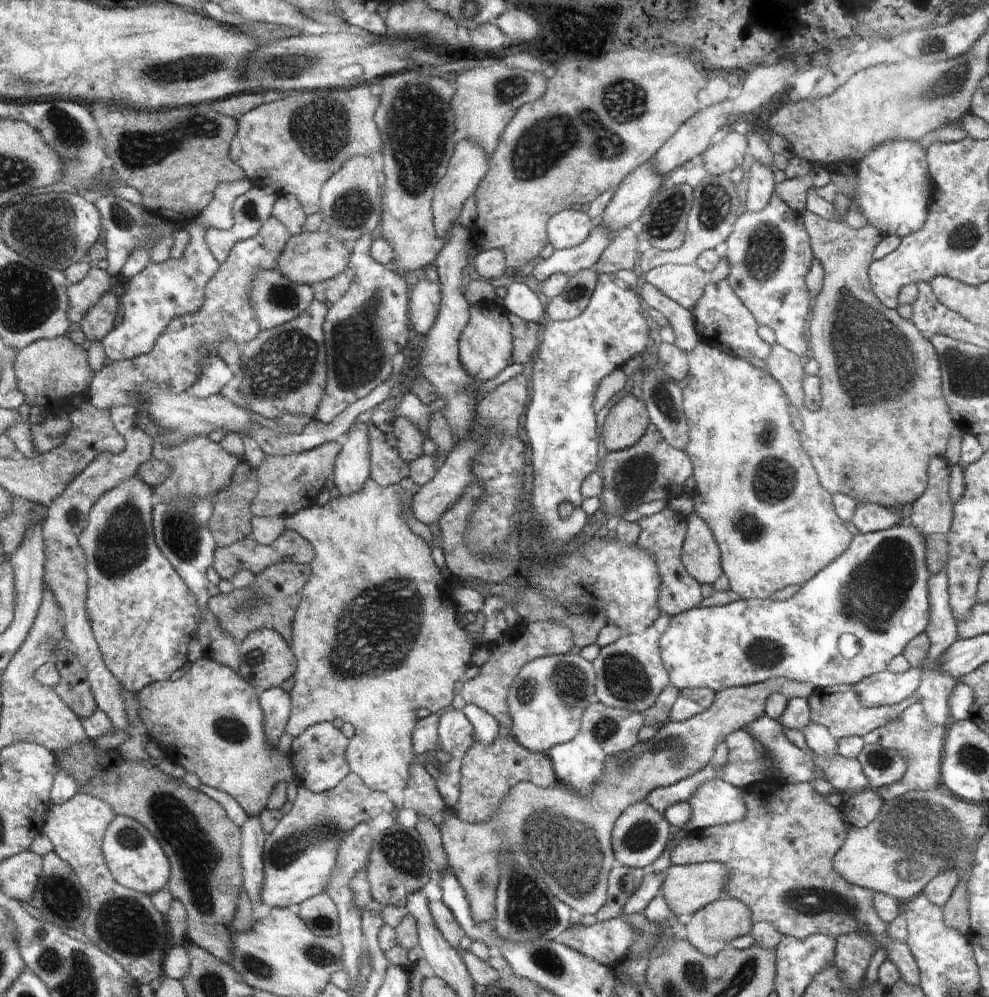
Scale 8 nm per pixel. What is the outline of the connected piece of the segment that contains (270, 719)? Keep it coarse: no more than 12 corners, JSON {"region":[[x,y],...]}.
{"region":[[266,689],[258,697],[272,747],[291,714],[288,692]]}

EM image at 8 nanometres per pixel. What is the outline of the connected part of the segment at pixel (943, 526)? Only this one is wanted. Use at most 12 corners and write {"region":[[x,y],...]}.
{"region":[[930,460],[927,490],[907,521],[926,536],[951,531],[953,467]]}

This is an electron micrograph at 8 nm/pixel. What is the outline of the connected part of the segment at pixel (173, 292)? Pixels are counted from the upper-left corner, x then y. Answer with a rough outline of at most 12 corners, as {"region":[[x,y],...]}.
{"region":[[197,220],[182,259],[128,283],[125,319],[102,340],[112,361],[154,351],[204,307],[222,265]]}

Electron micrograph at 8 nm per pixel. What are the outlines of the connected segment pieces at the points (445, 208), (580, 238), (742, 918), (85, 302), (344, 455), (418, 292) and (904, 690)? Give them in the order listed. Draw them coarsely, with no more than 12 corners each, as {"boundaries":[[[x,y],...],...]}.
{"boundaries":[[[460,141],[436,186],[435,232],[448,238],[490,161]],[[562,210],[548,224],[554,249],[582,244],[595,221],[580,210]],[[725,892],[684,920],[708,957],[749,935],[751,908]],[[96,267],[83,282],[69,284],[71,322],[111,292],[109,270]],[[357,420],[342,437],[335,487],[363,489],[370,477],[369,427]],[[439,280],[412,288],[412,331],[426,335],[439,316]],[[924,666],[888,670],[858,685],[863,706],[895,706],[917,689]]]}

